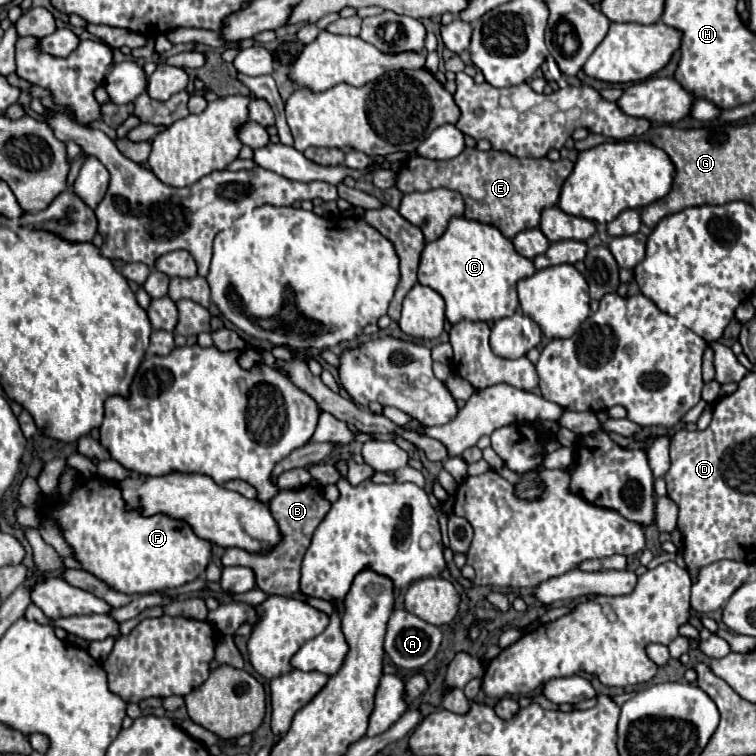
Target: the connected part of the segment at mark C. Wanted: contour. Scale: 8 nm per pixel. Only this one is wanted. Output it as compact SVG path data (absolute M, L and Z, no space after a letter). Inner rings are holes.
M452 218L446 232L434 240L434 242L426 242L424 246L424 254L420 256L420 270L418 270L418 282L422 286L428 286L432 290L436 290L444 302L446 302L446 320L450 324L456 324L460 320L484 320L484 322L494 322L500 320L504 316L512 316L518 308L518 296L516 296L516 284L522 278L528 278L536 272L532 260L520 256L512 242L508 238L504 238L504 234L500 234L500 230L496 230L490 224L482 224L482 222L474 222L474 220L466 220L466 218Z

